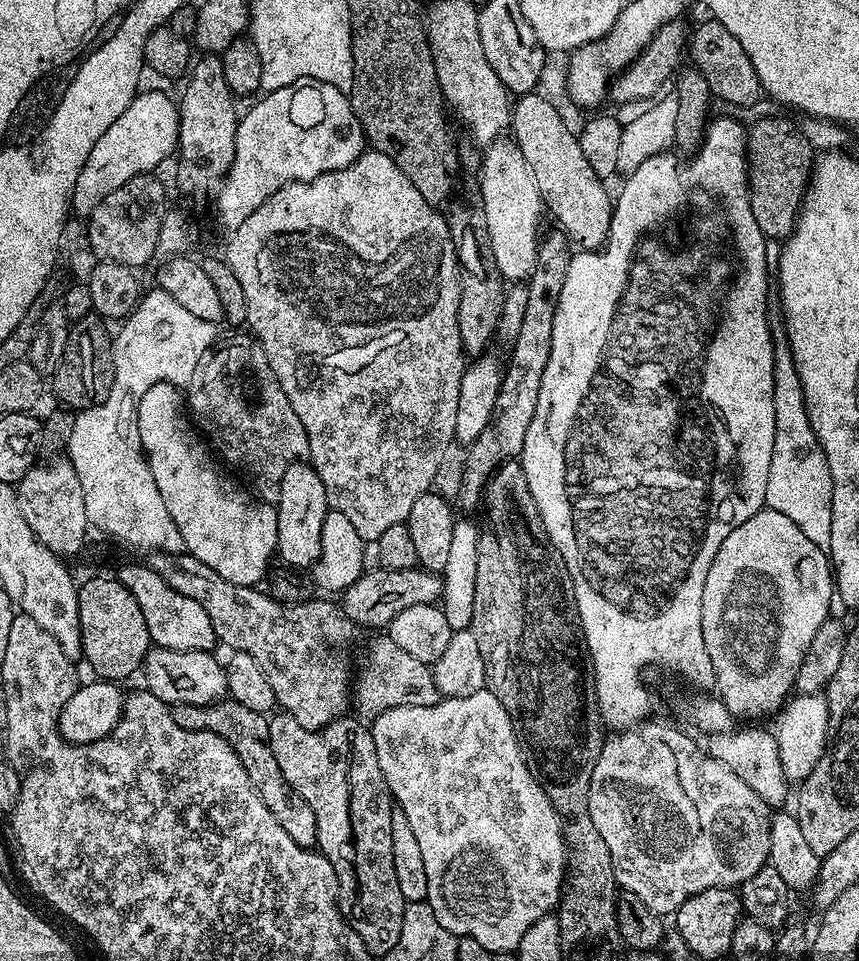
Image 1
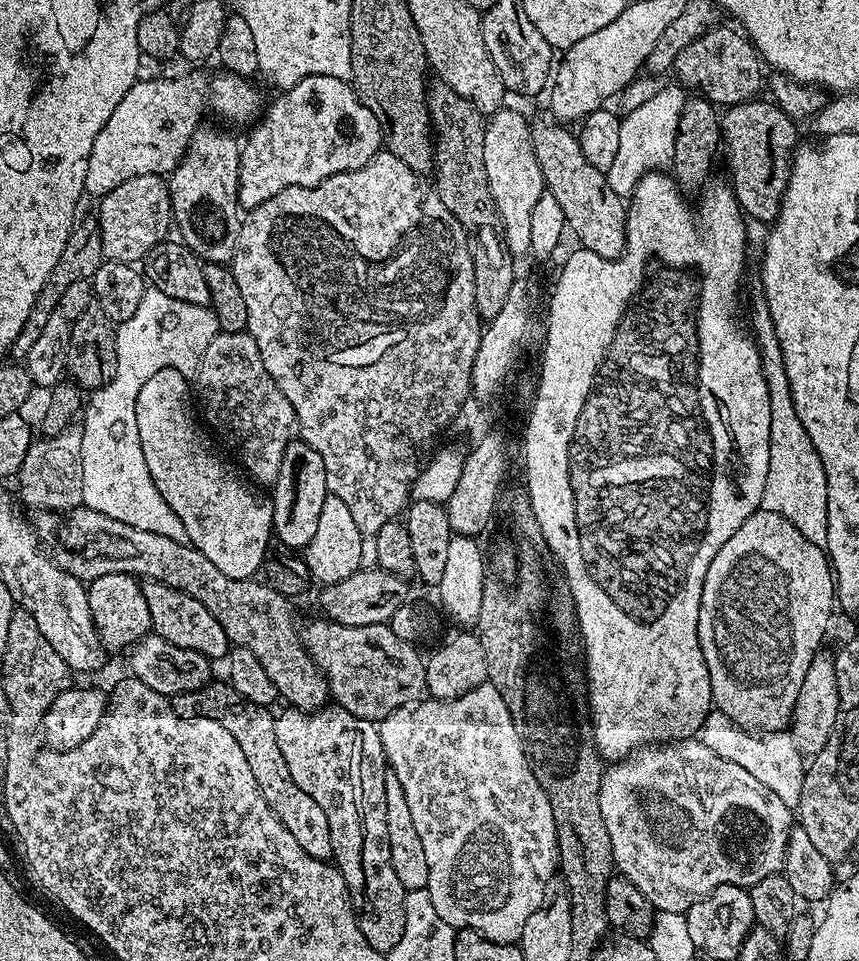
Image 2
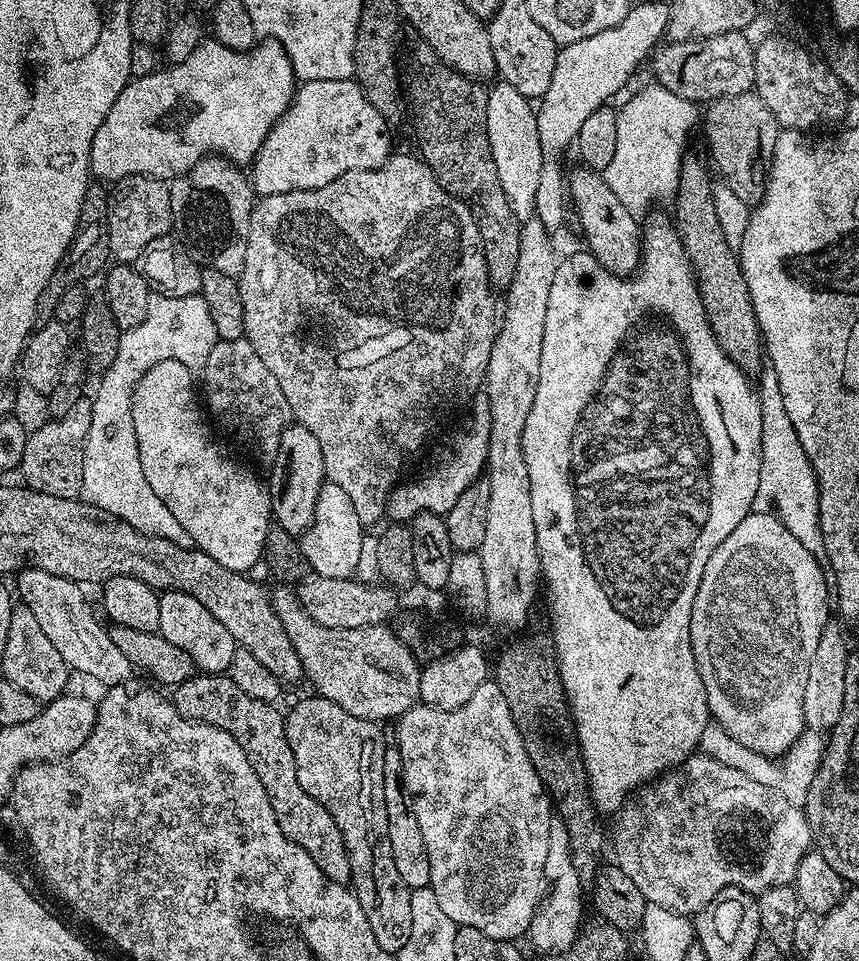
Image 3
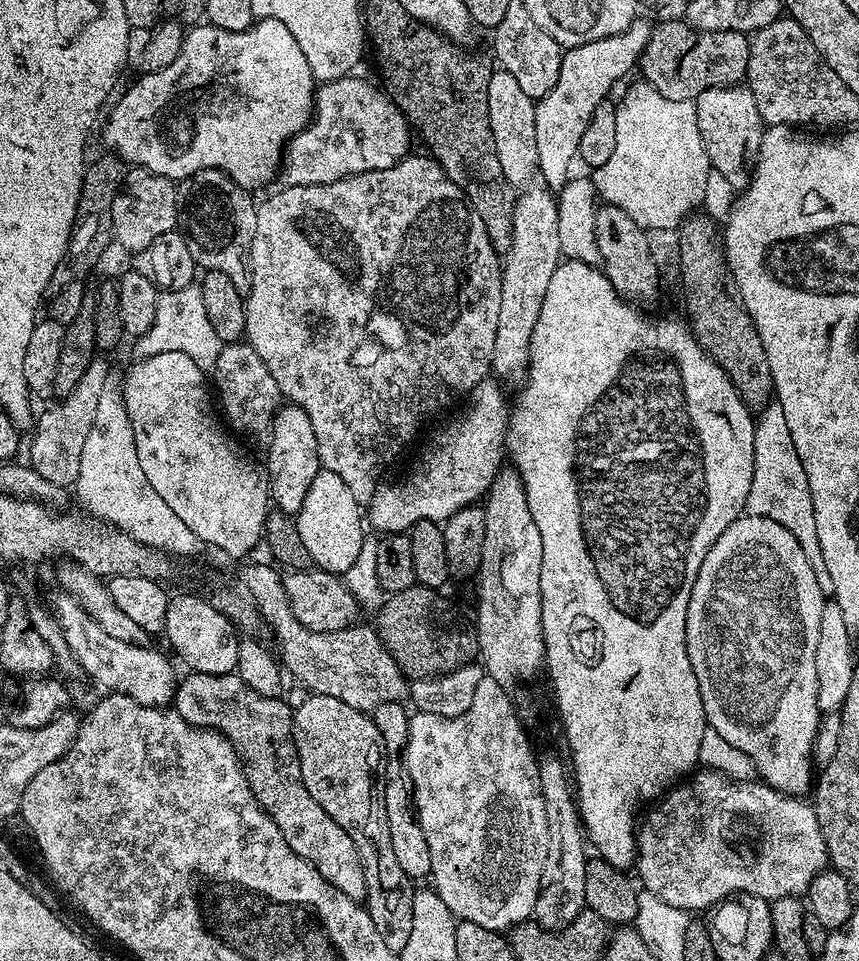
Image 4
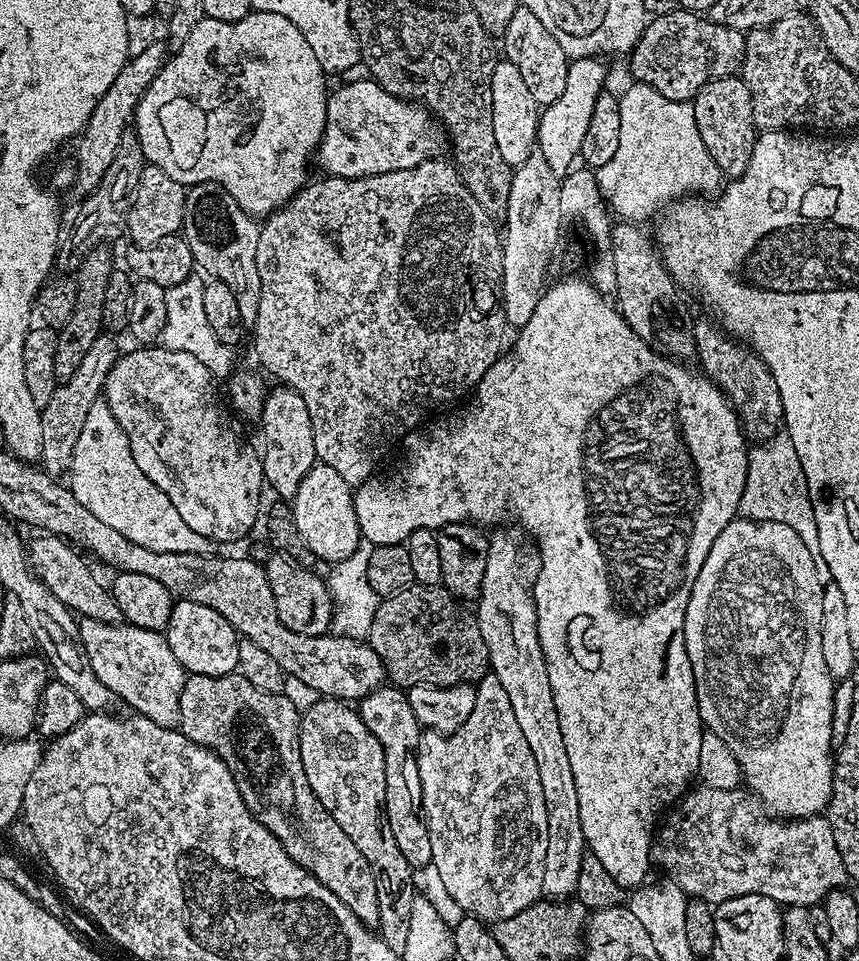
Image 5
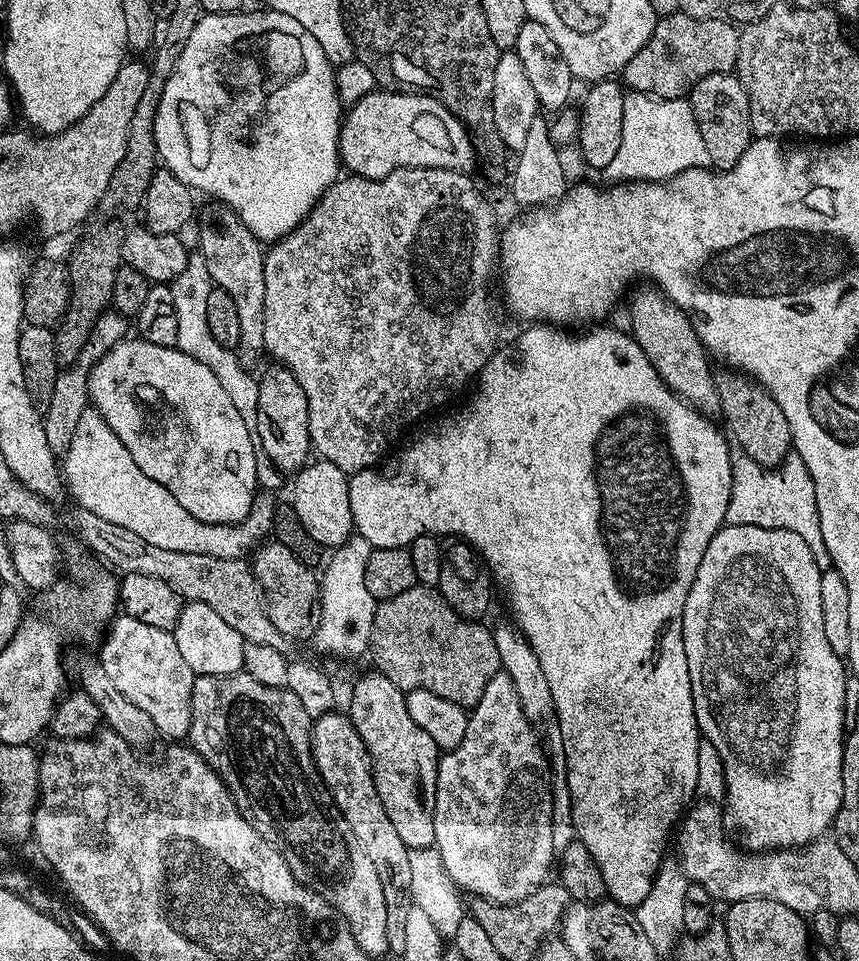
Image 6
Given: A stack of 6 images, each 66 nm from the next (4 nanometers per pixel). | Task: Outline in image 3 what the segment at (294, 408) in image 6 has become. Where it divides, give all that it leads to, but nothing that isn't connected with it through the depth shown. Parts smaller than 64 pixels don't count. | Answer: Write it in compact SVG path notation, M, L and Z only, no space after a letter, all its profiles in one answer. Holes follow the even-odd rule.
M297 423L282 430L282 436L278 438L278 454L270 465L270 472L272 477L267 477L266 487L272 498L275 527L299 538L314 522L314 506L318 504L318 494L326 482L322 446L318 446L318 438Z

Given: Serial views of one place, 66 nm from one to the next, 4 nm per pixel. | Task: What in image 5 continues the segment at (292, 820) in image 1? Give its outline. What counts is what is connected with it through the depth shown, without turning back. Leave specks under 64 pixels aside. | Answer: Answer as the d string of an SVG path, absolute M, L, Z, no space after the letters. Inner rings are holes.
M236 672L225 676L189 675L182 686L180 699L179 730L183 736L189 736L194 742L206 746L226 762L230 774L234 774L234 782L238 782L238 792L246 802L248 809L282 842L286 854L302 870L309 872L326 890L338 894L343 903L348 901L348 894L356 892L356 880L364 872L368 864L366 858L350 838L346 838L346 830L334 822L331 812L327 812L318 802L314 790L310 790L310 782L306 782L306 770L302 770L302 750L300 749L301 709L296 709L294 701L288 694L279 692L263 692L258 690L246 678Z

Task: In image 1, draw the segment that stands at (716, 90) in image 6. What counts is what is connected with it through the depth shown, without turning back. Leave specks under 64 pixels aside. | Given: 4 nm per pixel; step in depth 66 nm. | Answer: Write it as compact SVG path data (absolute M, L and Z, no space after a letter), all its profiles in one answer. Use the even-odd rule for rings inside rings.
M764 116L746 132L748 138L748 195L754 222L765 237L783 241L791 236L800 214L801 201L808 186L814 163L814 149L800 133L795 123L780 116Z

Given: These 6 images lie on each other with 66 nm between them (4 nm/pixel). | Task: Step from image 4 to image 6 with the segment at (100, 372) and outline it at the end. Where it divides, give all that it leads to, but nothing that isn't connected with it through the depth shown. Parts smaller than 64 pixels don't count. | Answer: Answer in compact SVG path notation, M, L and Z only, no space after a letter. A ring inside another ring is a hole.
M113 308L102 313L95 329L91 332L90 338L82 348L81 353L71 367L59 371L56 375L54 393L51 395L50 406L42 414L44 429L46 430L46 442L57 456L63 455L69 448L70 440L73 437L75 427L82 418L83 411L90 406L88 399L89 375L97 361L104 357L114 345L120 343L127 337L127 330L130 330L129 317L122 315Z

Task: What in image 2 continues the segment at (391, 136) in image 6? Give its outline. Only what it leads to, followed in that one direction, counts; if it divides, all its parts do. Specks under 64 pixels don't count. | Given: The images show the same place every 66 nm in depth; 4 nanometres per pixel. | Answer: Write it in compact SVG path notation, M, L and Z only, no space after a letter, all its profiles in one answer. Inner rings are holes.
M307 76L293 88L283 89L279 95L269 108L267 105L263 109L262 115L255 121L256 129L249 134L248 141L243 141L240 150L240 206L244 210L262 206L266 198L274 198L274 194L290 186L318 186L334 174L358 170L373 160L382 148L378 118L366 110L348 80Z

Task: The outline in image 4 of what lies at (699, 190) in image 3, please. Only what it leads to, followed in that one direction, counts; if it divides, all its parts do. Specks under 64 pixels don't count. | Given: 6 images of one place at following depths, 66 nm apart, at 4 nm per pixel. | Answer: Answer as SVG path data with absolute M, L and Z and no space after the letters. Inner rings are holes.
M688 215L678 229L678 235L680 235L680 284L684 287L684 308L688 311L686 320L696 338L696 343L728 375L734 390L738 390L738 394L744 400L744 405L749 410L761 410L770 403L774 396L774 378L770 370L770 362L766 358L766 346L762 346L762 338L758 338L758 330L754 326L750 314L730 291L730 284L726 279L724 238L721 225L715 224L708 216L700 215Z

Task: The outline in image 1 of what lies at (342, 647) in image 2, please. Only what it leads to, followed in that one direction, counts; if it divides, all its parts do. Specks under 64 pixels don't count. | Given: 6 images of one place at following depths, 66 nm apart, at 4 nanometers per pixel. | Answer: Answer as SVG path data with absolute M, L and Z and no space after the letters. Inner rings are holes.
M389 638L376 640L369 646L360 673L355 673L350 696L354 708L361 712L359 715L368 716L364 718L381 716L386 710L394 710L394 706L434 706L442 699L431 667L402 650Z

